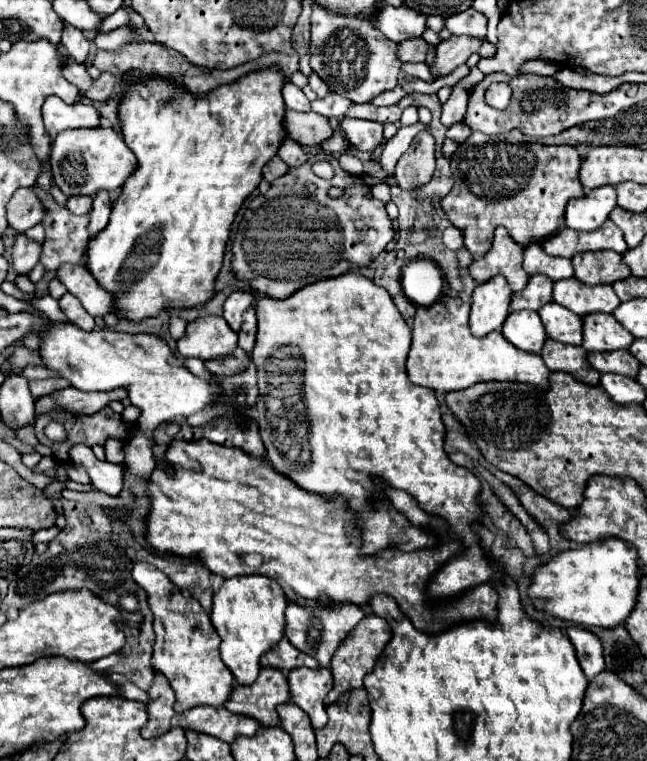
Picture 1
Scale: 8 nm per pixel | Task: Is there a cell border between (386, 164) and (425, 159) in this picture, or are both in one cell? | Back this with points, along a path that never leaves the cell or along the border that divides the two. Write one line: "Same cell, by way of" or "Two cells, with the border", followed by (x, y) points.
Two cells, with the border (394, 175), (399, 158), (409, 149), (415, 136), (422, 131), (429, 132)

